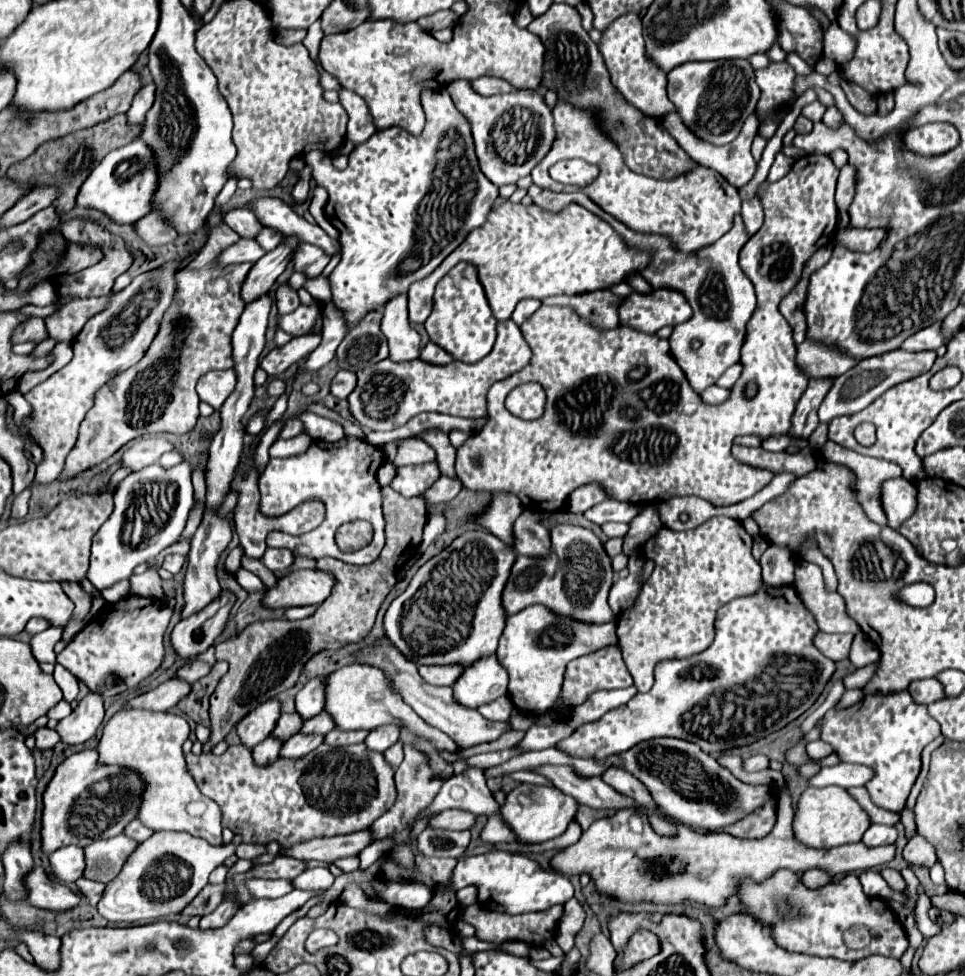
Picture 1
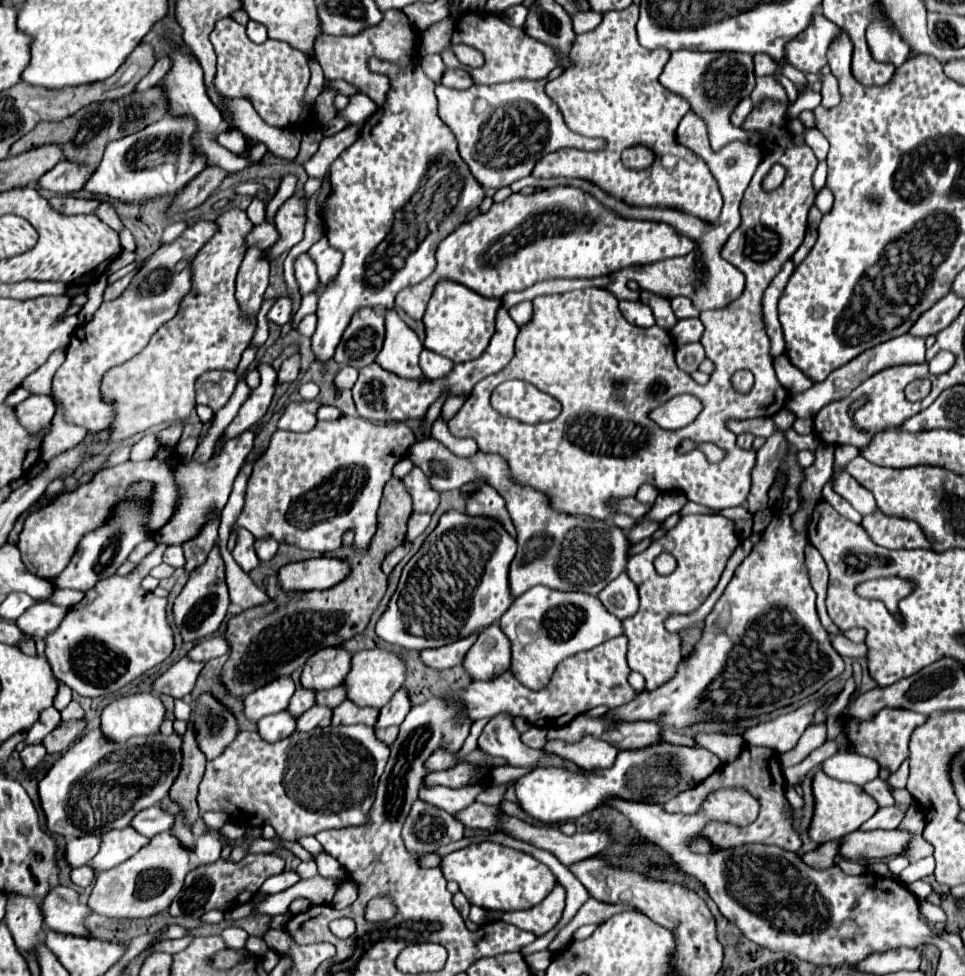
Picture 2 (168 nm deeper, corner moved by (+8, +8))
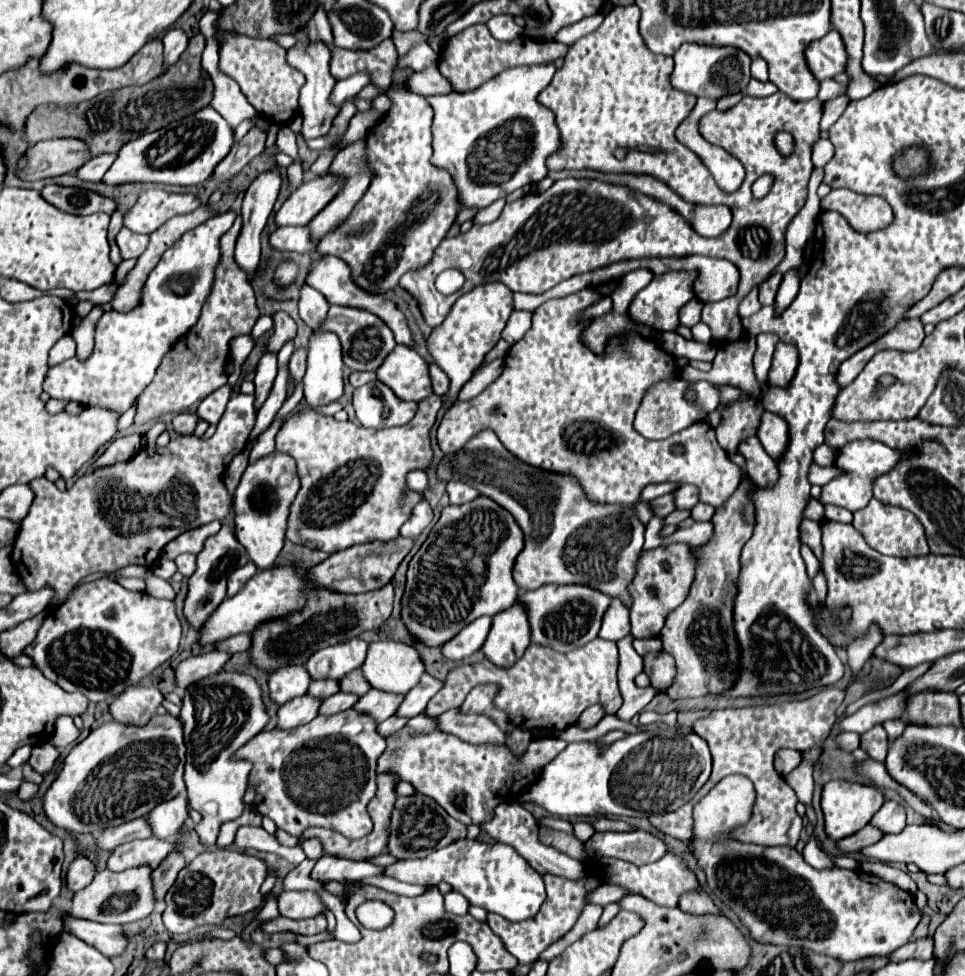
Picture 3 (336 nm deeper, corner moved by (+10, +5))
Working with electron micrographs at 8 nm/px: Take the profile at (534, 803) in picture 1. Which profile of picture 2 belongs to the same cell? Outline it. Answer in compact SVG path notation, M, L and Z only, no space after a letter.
M662 742L646 750L622 750L616 762L608 770L590 770L576 774L562 768L534 768L516 780L518 806L542 824L556 824L564 820L576 820L592 808L600 806L608 796L620 796L634 802L664 804L676 794L688 790L692 782L708 778L722 766L718 756L704 748L684 748Z

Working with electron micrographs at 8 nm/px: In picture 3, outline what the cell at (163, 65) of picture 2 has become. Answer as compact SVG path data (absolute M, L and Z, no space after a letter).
M174 27L164 33L162 43L164 43L164 69L168 69L170 65L174 65L178 61L178 57L188 47L188 35L182 29Z

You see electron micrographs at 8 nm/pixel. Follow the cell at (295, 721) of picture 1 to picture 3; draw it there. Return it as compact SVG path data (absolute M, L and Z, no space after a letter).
M320 679L320 681L312 681L312 683L310 683L308 693L310 693L310 695L316 695L316 697L326 699L326 697L330 697L330 695L338 693L338 689L340 689L340 683L338 683L338 681Z

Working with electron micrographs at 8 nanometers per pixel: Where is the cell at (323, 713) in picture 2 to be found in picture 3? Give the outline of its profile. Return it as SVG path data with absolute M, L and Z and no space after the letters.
M336 693L336 695L330 695L328 699L324 699L322 709L320 709L320 715L332 715L332 713L338 713L338 711L346 711L358 699L360 697L354 695L354 693Z

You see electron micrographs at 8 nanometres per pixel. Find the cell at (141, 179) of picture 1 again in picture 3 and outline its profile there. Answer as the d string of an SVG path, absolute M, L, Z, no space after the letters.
M208 107L154 133L146 133L134 141L128 141L118 151L118 159L104 175L104 183L118 185L132 181L150 181L168 185L200 185L214 173L224 155L230 153L232 145L234 129L216 109Z

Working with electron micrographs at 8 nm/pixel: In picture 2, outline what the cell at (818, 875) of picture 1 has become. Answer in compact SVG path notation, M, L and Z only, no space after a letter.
M838 840L826 842L826 844L818 846L816 850L804 854L802 860L804 860L804 864L808 864L814 870L826 870L826 868L834 866L834 858L836 858L836 852L838 852L836 846L838 846Z

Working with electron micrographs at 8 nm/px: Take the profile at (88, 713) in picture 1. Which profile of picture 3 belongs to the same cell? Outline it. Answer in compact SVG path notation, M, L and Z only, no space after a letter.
M40 743L40 745L32 747L32 757L28 759L28 763L36 773L44 775L54 767L56 759L58 759L58 751L54 747L42 747L42 743Z

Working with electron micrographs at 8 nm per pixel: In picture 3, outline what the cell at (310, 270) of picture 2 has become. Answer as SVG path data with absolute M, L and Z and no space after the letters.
M304 285L300 289L300 301L298 301L298 307L300 307L300 317L302 321L316 333L320 331L322 323L324 323L324 317L330 309L330 303L326 301L326 297L322 293L318 293L316 289L312 289L310 285Z

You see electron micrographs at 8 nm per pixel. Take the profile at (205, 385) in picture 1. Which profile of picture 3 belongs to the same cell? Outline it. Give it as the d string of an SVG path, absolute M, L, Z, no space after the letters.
M224 385L220 389L216 389L214 393L210 393L200 405L198 405L198 417L204 419L206 423L218 423L224 409L226 409L226 403L230 399L230 387Z

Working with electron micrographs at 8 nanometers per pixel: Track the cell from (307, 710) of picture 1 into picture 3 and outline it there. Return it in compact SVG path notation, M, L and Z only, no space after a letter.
M360 637L316 651L306 667L312 679L342 679L352 669L360 667L366 657L368 643Z

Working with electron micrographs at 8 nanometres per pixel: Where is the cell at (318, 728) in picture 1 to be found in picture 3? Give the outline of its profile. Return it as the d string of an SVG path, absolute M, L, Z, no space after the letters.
M354 669L350 675L340 679L340 687L342 687L342 691L356 693L356 695L364 695L364 693L368 693L372 689L368 685L368 681L364 681L364 673L360 673L360 669Z

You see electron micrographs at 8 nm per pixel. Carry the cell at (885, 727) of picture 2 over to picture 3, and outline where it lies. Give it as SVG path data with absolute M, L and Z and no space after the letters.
M902 719L884 721L882 725L884 725L884 729L886 729L886 733L888 733L888 739L890 739L890 741L894 741L898 735L902 735L902 731L904 731L904 727L906 727L906 723L904 723Z

